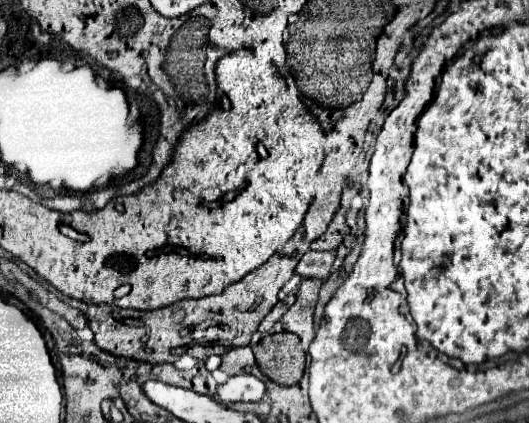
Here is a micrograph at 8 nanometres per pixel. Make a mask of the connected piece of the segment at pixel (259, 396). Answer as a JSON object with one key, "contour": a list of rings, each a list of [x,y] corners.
{"contour":[[[241,373],[235,377],[229,377],[227,383],[217,387],[217,395],[219,401],[229,403],[229,401],[253,401],[259,403],[267,397],[267,385],[263,379],[249,375],[249,373]]]}

